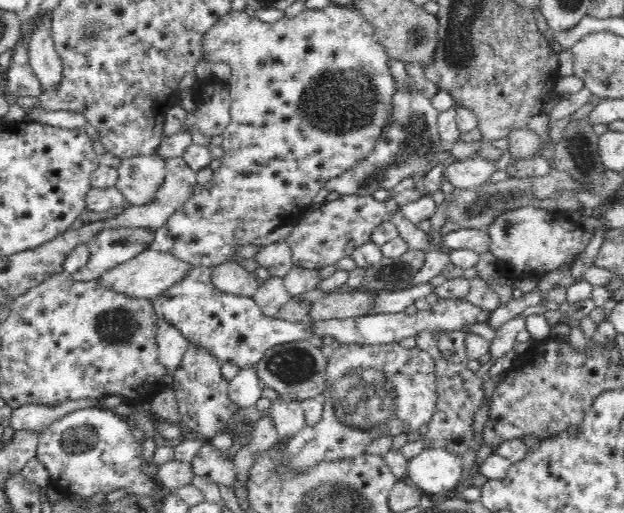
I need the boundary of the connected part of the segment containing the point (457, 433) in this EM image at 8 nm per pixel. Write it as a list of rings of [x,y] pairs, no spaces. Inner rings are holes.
[[[456,330],[448,334],[442,332],[422,332],[415,338],[415,345],[427,350],[437,368],[436,412],[428,422],[424,433],[425,448],[438,448],[463,456],[475,437],[474,420],[480,404],[484,400],[483,378],[468,368],[469,358],[465,351],[464,331]]]

